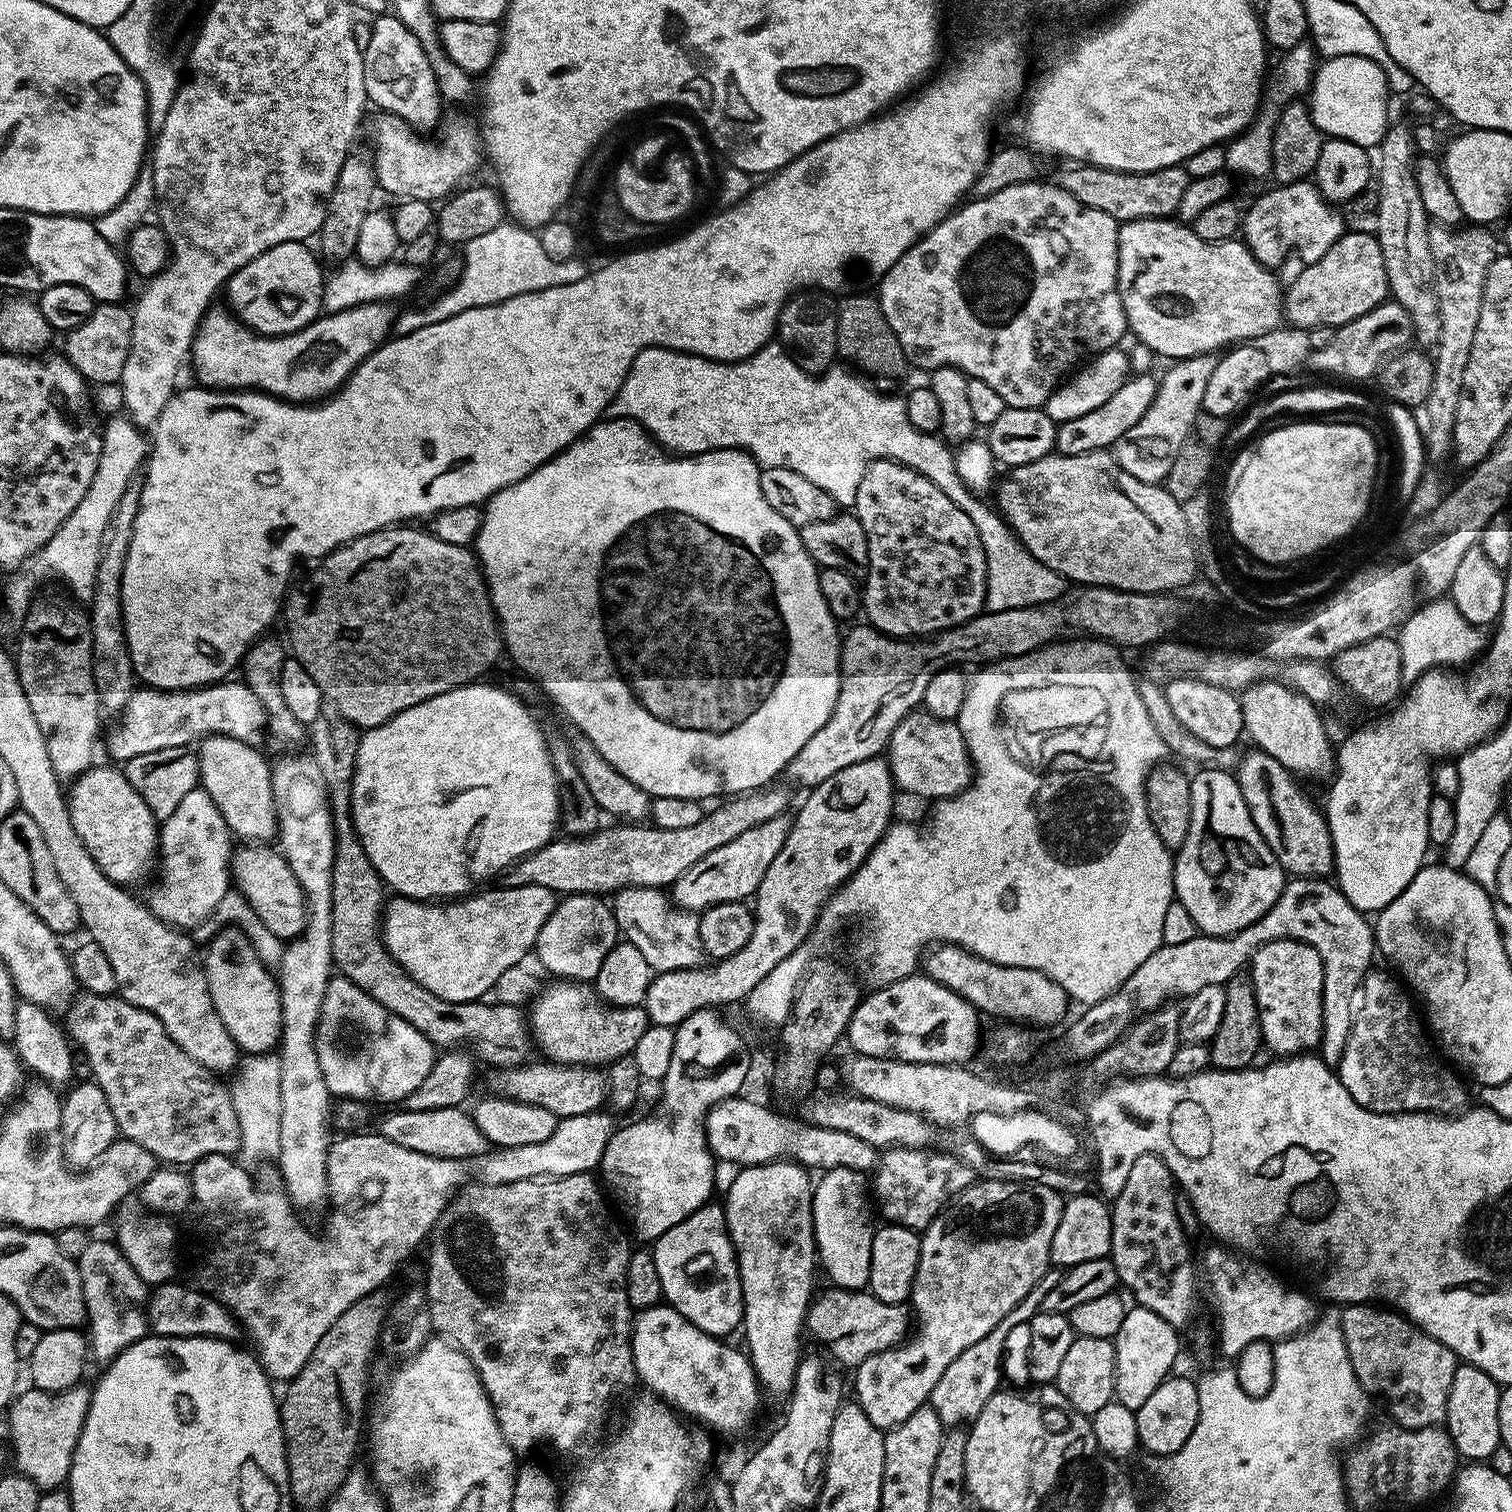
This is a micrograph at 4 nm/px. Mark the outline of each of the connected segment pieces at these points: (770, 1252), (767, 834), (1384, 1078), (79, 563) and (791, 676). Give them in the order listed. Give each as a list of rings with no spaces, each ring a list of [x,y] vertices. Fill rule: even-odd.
[[[787,1158],[770,1164],[749,1164],[741,1167],[734,1186],[723,1197],[722,1207],[728,1223],[728,1237],[736,1251],[736,1261],[740,1267],[744,1318],[742,1333],[748,1343],[747,1355],[756,1371],[756,1378],[765,1393],[787,1397],[796,1385],[796,1371],[800,1366],[800,1335],[806,1332],[808,1306],[814,1299],[812,1279],[818,1272],[816,1231],[812,1225],[812,1180],[809,1169],[799,1162]]]
[[[788,814],[775,816],[770,818],[770,822],[762,822],[762,826],[754,826],[754,830],[746,830],[746,834],[734,838],[734,842],[726,842],[726,846],[710,850],[706,858],[690,866],[690,870],[686,870],[686,874],[671,885],[670,899],[673,905],[700,914],[715,904],[744,902],[755,897],[770,862],[774,862],[790,834],[792,821],[793,817]]]
[[[1369,971],[1360,984],[1358,1007],[1338,1065],[1342,1086],[1350,1090],[1354,1102],[1371,1112],[1459,1114],[1465,1111],[1470,1104],[1468,1092],[1459,1080],[1461,1077],[1430,1043],[1421,1017],[1419,1020],[1412,1009],[1413,997],[1391,971],[1376,971]]]
[[[119,414],[109,422],[107,428],[105,426],[102,434],[102,450],[98,458],[98,470],[94,470],[94,482],[90,482],[90,490],[86,490],[86,498],[82,498],[82,502],[78,502],[78,510],[74,510],[74,514],[70,514],[70,518],[66,518],[66,522],[62,524],[58,530],[58,534],[54,534],[54,538],[50,538],[50,542],[38,554],[38,561],[44,568],[48,568],[48,572],[52,576],[57,576],[62,583],[68,584],[68,588],[76,596],[91,597],[94,590],[94,582],[98,574],[98,562],[100,561],[100,551],[104,545],[104,535],[108,529],[108,523],[112,517],[113,510],[118,506],[118,502],[122,502],[122,494],[126,494],[126,486],[138,475],[136,468],[145,463],[146,457],[150,452],[150,444],[146,439],[145,433],[137,428],[127,415]]]
[[[604,418],[604,419],[601,419],[601,420],[600,420],[600,421],[599,421],[599,422],[597,422],[597,423],[595,423],[595,424],[593,424],[593,425],[592,425],[592,428],[591,428],[591,429],[590,429],[590,431],[588,431],[588,432],[585,432],[585,433],[584,433],[584,435],[583,435],[583,436],[581,436],[581,437],[580,437],[580,439],[578,439],[578,440],[575,440],[575,442],[573,442],[573,444],[572,444],[572,445],[571,445],[571,446],[569,446],[569,448],[567,448],[567,449],[566,449],[566,450],[562,450],[562,451],[561,451],[561,452],[559,452],[559,454],[557,454],[557,455],[556,455],[556,456],[555,456],[555,457],[554,457],[554,459],[553,459],[553,460],[548,460],[548,461],[547,461],[547,462],[546,462],[546,463],[545,463],[545,464],[543,464],[543,465],[542,465],[542,466],[538,466],[538,470],[534,470],[534,471],[533,471],[533,472],[531,472],[531,473],[530,473],[530,474],[526,474],[526,478],[522,478],[522,479],[521,479],[521,480],[519,480],[519,481],[518,481],[518,482],[514,482],[514,483],[513,483],[513,484],[511,484],[511,485],[510,485],[510,486],[506,486],[506,487],[505,487],[505,488],[503,488],[503,489],[502,489],[502,490],[498,490],[498,491],[497,491],[497,492],[495,492],[495,494],[494,494],[494,495],[492,495],[492,497],[490,497],[490,499],[489,499],[489,500],[488,500],[488,501],[487,501],[487,502],[486,502],[486,503],[485,503],[485,504],[484,504],[484,505],[483,505],[483,508],[482,508],[482,519],[481,519],[481,522],[480,522],[480,529],[479,529],[479,530],[478,530],[478,534],[477,534],[477,535],[476,535],[476,539],[475,539],[475,541],[474,541],[474,553],[475,553],[475,556],[476,556],[476,557],[477,557],[477,559],[478,559],[478,560],[479,560],[479,563],[480,563],[480,567],[482,567],[482,568],[483,568],[483,569],[484,569],[484,578],[485,578],[485,580],[487,580],[487,581],[488,581],[488,593],[489,593],[489,594],[490,594],[490,595],[492,595],[492,608],[493,608],[493,610],[495,610],[495,612],[496,612],[496,618],[497,618],[497,621],[498,621],[498,623],[499,623],[499,625],[500,625],[500,634],[501,634],[501,637],[502,637],[502,644],[503,644],[503,647],[504,647],[504,648],[505,648],[505,649],[506,649],[506,652],[507,652],[507,655],[508,655],[508,652],[509,652],[509,654],[510,654],[510,655],[512,655],[512,660],[513,660],[513,662],[514,662],[514,663],[516,663],[516,664],[517,664],[517,666],[518,666],[518,667],[520,667],[520,668],[521,668],[521,670],[522,670],[522,671],[524,671],[524,672],[521,672],[521,673],[523,673],[523,675],[524,675],[524,676],[525,676],[525,677],[528,677],[528,678],[531,678],[531,679],[532,679],[532,680],[533,680],[533,681],[535,681],[535,683],[536,683],[536,684],[537,684],[537,685],[539,685],[539,687],[540,687],[540,688],[541,688],[541,689],[542,689],[542,692],[543,692],[543,695],[544,695],[544,692],[545,692],[545,694],[546,694],[546,695],[548,695],[548,696],[549,696],[549,698],[550,698],[550,699],[552,699],[552,700],[553,700],[553,702],[554,702],[554,703],[556,703],[556,704],[557,704],[557,706],[558,706],[558,707],[560,707],[560,708],[561,708],[561,710],[562,710],[562,711],[564,711],[564,712],[565,712],[565,714],[566,714],[566,715],[568,715],[568,720],[569,720],[569,721],[568,721],[568,722],[567,722],[567,723],[568,723],[568,724],[569,724],[569,725],[571,725],[571,727],[574,727],[574,728],[577,728],[577,729],[578,729],[578,730],[582,730],[582,734],[586,734],[586,738],[590,738],[590,742],[594,742],[594,746],[595,746],[595,747],[596,747],[596,749],[597,749],[597,750],[598,750],[598,754],[602,754],[602,758],[606,758],[606,762],[610,762],[610,766],[614,766],[614,770],[618,770],[618,774],[622,774],[622,775],[623,775],[623,776],[625,776],[625,777],[626,777],[626,778],[630,778],[630,782],[634,782],[634,786],[638,786],[638,787],[639,787],[639,788],[641,788],[641,789],[642,789],[642,791],[643,791],[643,792],[646,792],[646,793],[648,793],[648,795],[649,795],[649,797],[654,797],[654,796],[665,796],[665,797],[666,797],[666,798],[694,798],[694,799],[695,799],[695,800],[699,800],[699,801],[701,801],[701,802],[704,802],[704,801],[707,801],[707,799],[706,799],[706,798],[707,798],[707,796],[720,796],[720,797],[716,797],[716,798],[724,798],[724,797],[727,797],[727,796],[728,796],[728,795],[729,795],[729,794],[739,794],[739,793],[742,793],[742,792],[751,792],[751,791],[753,791],[753,790],[755,790],[755,789],[758,789],[758,788],[763,788],[763,787],[765,787],[765,786],[768,786],[768,785],[771,785],[771,784],[772,784],[772,783],[773,783],[773,781],[775,781],[775,780],[772,780],[772,779],[774,779],[774,778],[775,778],[775,776],[776,776],[776,775],[778,775],[778,774],[779,774],[779,772],[780,772],[780,775],[781,775],[781,773],[783,773],[783,772],[784,772],[784,771],[785,771],[785,769],[787,769],[787,766],[788,766],[788,763],[790,763],[790,762],[791,762],[791,760],[792,760],[792,759],[793,759],[793,758],[794,758],[794,754],[798,754],[798,750],[802,750],[802,746],[806,746],[806,742],[810,742],[810,738],[814,738],[814,734],[818,734],[818,730],[822,730],[822,726],[826,726],[826,722],[827,722],[827,721],[828,721],[828,720],[829,720],[829,718],[831,718],[831,716],[832,716],[832,711],[833,711],[833,710],[834,710],[834,706],[835,706],[835,705],[836,705],[836,703],[837,703],[837,702],[838,702],[838,690],[839,690],[839,689],[840,689],[840,646],[841,646],[841,643],[842,643],[842,632],[841,632],[841,629],[839,629],[839,630],[838,630],[838,629],[836,629],[836,628],[839,628],[839,627],[838,627],[838,621],[837,621],[837,620],[835,620],[835,618],[834,618],[834,617],[832,617],[832,615],[831,615],[831,614],[830,614],[830,610],[829,610],[829,609],[828,609],[828,607],[827,607],[827,606],[826,606],[826,598],[822,598],[822,590],[818,590],[818,568],[817,568],[817,565],[816,565],[816,564],[815,564],[815,563],[814,563],[814,561],[813,561],[813,559],[812,559],[812,557],[811,557],[811,556],[809,556],[809,555],[808,555],[808,551],[807,551],[807,550],[805,550],[805,548],[804,548],[804,547],[803,547],[803,546],[802,546],[802,538],[801,538],[801,537],[800,537],[800,533],[799,533],[799,531],[798,531],[798,528],[797,528],[797,525],[794,525],[794,524],[791,524],[791,523],[790,523],[790,522],[789,522],[789,520],[787,520],[787,519],[786,519],[786,518],[782,518],[782,514],[778,514],[778,510],[774,510],[774,506],[770,506],[770,502],[768,502],[768,501],[767,501],[767,500],[766,500],[766,498],[765,498],[765,497],[764,497],[764,495],[763,495],[763,494],[762,494],[762,486],[761,486],[761,485],[760,485],[760,473],[761,473],[761,471],[762,471],[762,469],[761,469],[761,467],[760,467],[760,465],[759,465],[759,464],[757,464],[757,462],[756,462],[756,459],[755,459],[755,458],[754,458],[754,457],[753,457],[753,456],[750,456],[750,455],[748,455],[748,453],[747,453],[747,452],[742,452],[742,451],[740,451],[740,449],[739,449],[739,448],[715,448],[715,450],[713,450],[713,451],[712,451],[712,452],[702,452],[702,453],[700,453],[700,455],[699,455],[699,456],[686,456],[686,455],[683,455],[683,454],[669,454],[669,453],[668,453],[668,452],[667,452],[667,451],[665,451],[665,449],[664,449],[664,448],[663,448],[663,447],[661,447],[661,445],[659,445],[659,444],[657,444],[657,443],[656,443],[656,441],[655,441],[655,440],[653,440],[653,439],[652,439],[652,437],[651,437],[651,436],[649,436],[649,435],[648,435],[648,431],[646,431],[646,429],[644,429],[644,428],[643,428],[643,427],[642,427],[642,426],[641,426],[641,425],[640,425],[640,424],[637,424],[637,423],[636,423],[636,421],[634,421],[634,420],[629,420],[629,419],[627,419],[627,418]]]

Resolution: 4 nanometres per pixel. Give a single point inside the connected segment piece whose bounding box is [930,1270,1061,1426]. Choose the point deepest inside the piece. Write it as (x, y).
(970, 1381)

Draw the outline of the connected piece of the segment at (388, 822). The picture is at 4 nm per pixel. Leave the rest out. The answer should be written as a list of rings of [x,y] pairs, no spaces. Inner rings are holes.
[[[473,682],[465,684],[463,688],[446,690],[446,694],[438,694],[418,706],[410,706],[410,710],[402,710],[402,714],[390,718],[382,726],[367,729],[361,735],[352,779],[352,825],[366,850],[366,858],[370,858],[376,873],[395,895],[429,902],[444,902],[449,898],[469,895],[475,889],[472,888],[475,884],[480,884],[491,876],[499,877],[517,860],[537,852],[557,835],[560,785],[556,782],[556,771],[550,762],[549,741],[544,740],[544,732],[540,729],[539,722],[528,709],[531,707],[521,700],[515,691],[508,689],[507,692],[504,688],[495,688],[492,684],[484,683]]]

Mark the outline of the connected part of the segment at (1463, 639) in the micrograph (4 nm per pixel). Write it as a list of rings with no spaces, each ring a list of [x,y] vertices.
[[[1432,598],[1424,603],[1419,605],[1418,610],[1413,610],[1398,629],[1398,643],[1402,654],[1402,678],[1404,684],[1408,686],[1431,668],[1471,665],[1486,648],[1485,629],[1466,622],[1466,618],[1458,614],[1458,606],[1454,606],[1450,598]]]

